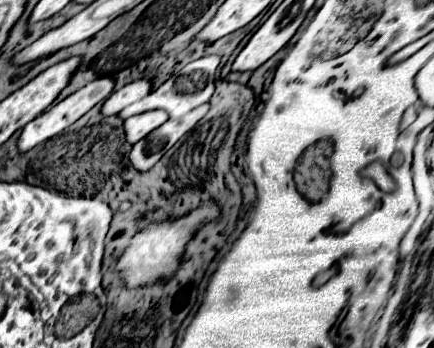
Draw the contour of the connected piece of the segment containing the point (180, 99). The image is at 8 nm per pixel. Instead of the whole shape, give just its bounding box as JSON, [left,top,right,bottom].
[119,55,221,121]

